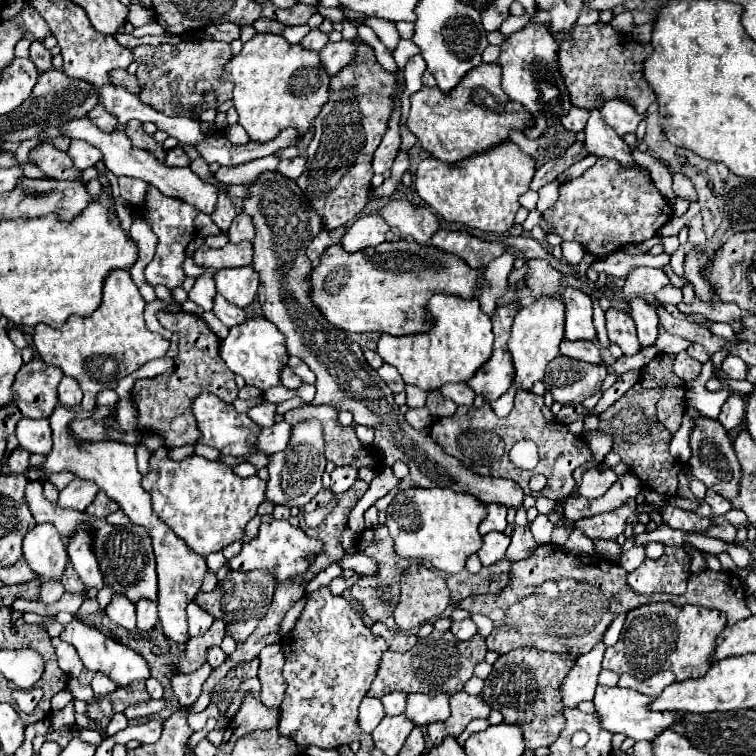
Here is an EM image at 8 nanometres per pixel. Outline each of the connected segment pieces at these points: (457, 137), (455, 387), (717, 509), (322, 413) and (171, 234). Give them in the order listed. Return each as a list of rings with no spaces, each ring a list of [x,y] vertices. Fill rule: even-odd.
[[[481,64],[473,68],[449,94],[425,86],[411,94],[407,128],[417,136],[423,150],[449,164],[487,152],[509,140],[513,130],[523,132],[529,126],[531,118],[527,116],[527,110],[519,102],[511,102],[511,98],[501,90],[499,64]]]
[[[445,384],[443,388],[439,388],[439,392],[451,398],[457,406],[471,406],[477,396],[467,384]]]
[[[711,488],[707,489],[704,501],[711,507],[713,513],[716,515],[725,514],[732,509],[731,503]]]
[[[301,406],[295,410],[289,410],[285,414],[285,420],[289,424],[299,424],[311,418],[317,418],[325,426],[325,456],[335,466],[353,466],[353,468],[381,468],[383,462],[379,460],[377,452],[371,446],[363,446],[353,426],[341,426],[337,420],[339,410],[331,406]]]
[[[149,186],[147,190],[147,200],[141,208],[135,208],[137,214],[141,214],[153,228],[153,232],[157,234],[159,238],[159,244],[157,244],[157,254],[153,258],[153,262],[149,262],[149,266],[145,268],[145,278],[151,286],[157,286],[157,284],[163,284],[167,288],[177,288],[183,284],[185,280],[185,274],[183,274],[183,260],[185,260],[185,248],[187,244],[193,240],[195,236],[195,216],[199,214],[199,210],[195,206],[189,206],[187,202],[179,200],[179,198],[169,198],[169,196],[163,196],[157,188]]]

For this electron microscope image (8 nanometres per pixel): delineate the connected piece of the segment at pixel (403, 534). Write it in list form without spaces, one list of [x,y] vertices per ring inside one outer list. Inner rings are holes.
[[[411,488],[393,498],[387,510],[387,528],[395,542],[395,552],[409,558],[429,560],[433,568],[445,574],[457,574],[465,568],[471,554],[481,548],[479,522],[487,516],[487,506],[471,494],[459,494],[451,488]]]

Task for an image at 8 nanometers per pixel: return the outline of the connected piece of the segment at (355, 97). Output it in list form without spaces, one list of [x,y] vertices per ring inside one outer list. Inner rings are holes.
[[[357,46],[357,64],[343,68],[339,74],[331,78],[329,86],[329,102],[323,106],[319,116],[315,118],[315,136],[307,148],[307,170],[303,176],[297,178],[297,186],[303,190],[303,194],[309,198],[311,206],[323,216],[323,224],[327,230],[335,230],[345,226],[349,220],[353,220],[367,204],[371,196],[371,176],[373,176],[373,154],[377,146],[381,144],[383,134],[387,132],[389,114],[393,110],[393,94],[395,94],[397,82],[395,76],[385,72],[379,62],[375,60],[373,48],[369,46]]]

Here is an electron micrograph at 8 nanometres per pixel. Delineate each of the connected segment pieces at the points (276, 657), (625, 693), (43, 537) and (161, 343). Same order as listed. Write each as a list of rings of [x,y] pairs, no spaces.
[[[279,644],[265,646],[259,654],[259,682],[261,682],[261,702],[265,706],[279,706],[285,696],[285,680],[282,668],[285,658]]]
[[[597,686],[593,704],[597,708],[597,716],[601,718],[601,726],[609,732],[623,732],[633,740],[647,740],[651,742],[659,732],[665,732],[667,728],[673,728],[679,722],[677,714],[671,712],[653,712],[649,710],[649,704],[653,702],[651,696],[639,694],[635,690],[627,688],[607,688],[607,686]]]
[[[37,524],[31,532],[27,532],[23,540],[23,554],[41,582],[61,578],[69,562],[67,542],[63,542],[53,524]]]
[[[113,270],[103,288],[101,306],[87,318],[71,316],[63,326],[51,328],[47,324],[37,324],[33,334],[33,344],[39,356],[63,370],[65,376],[73,376],[83,390],[83,410],[93,410],[97,406],[97,394],[101,390],[115,390],[119,380],[135,372],[149,360],[163,358],[169,350],[169,340],[161,334],[147,330],[143,320],[145,300],[133,284],[127,270]]]

